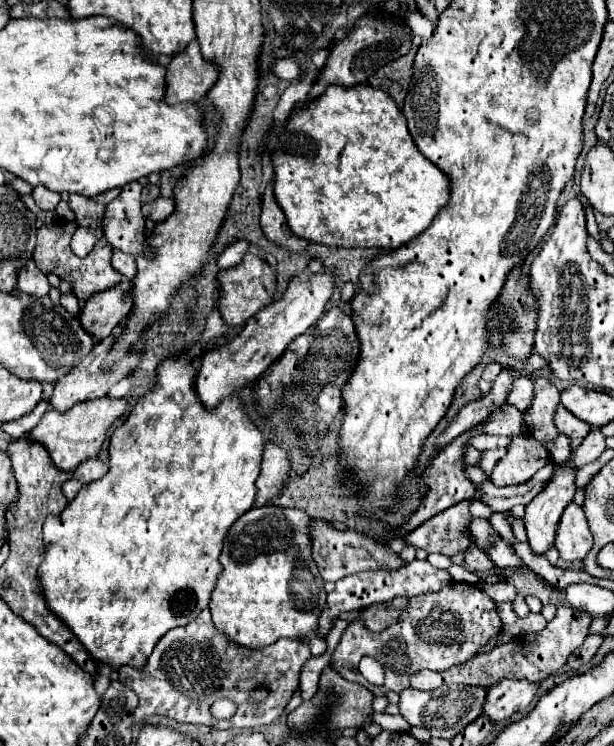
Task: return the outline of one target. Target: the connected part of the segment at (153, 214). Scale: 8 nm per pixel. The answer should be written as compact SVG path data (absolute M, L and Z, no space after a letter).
M159 197L151 203L143 203L143 217L151 219L151 221L167 219L167 215L171 215L171 211L173 211L173 201L169 197Z

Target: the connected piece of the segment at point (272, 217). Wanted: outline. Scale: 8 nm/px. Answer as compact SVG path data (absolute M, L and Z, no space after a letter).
M273 183L267 185L265 195L263 195L263 211L261 211L261 229L265 233L265 237L269 241L273 241L275 245L291 251L291 253L305 253L309 247L309 241L299 239L297 235L291 233L291 229L287 227L285 215L281 211L281 207L277 205L275 197L273 197Z

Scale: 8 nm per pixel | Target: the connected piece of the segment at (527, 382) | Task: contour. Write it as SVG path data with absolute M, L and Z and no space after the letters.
M519 377L509 391L509 405L515 405L519 411L527 411L533 403L533 381L529 377Z

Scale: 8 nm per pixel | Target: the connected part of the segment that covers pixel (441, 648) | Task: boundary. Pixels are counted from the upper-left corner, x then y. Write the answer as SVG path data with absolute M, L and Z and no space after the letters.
M451 583L439 593L423 593L411 597L409 607L401 615L399 623L381 633L367 631L359 621L349 623L331 657L329 667L333 667L347 681L363 683L359 661L363 655L375 657L385 669L385 685L371 687L371 691L377 697L385 697L387 691L405 691L411 677L421 669L445 671L447 667L471 661L489 641L497 639L499 633L501 619L497 615L495 601L473 583Z

